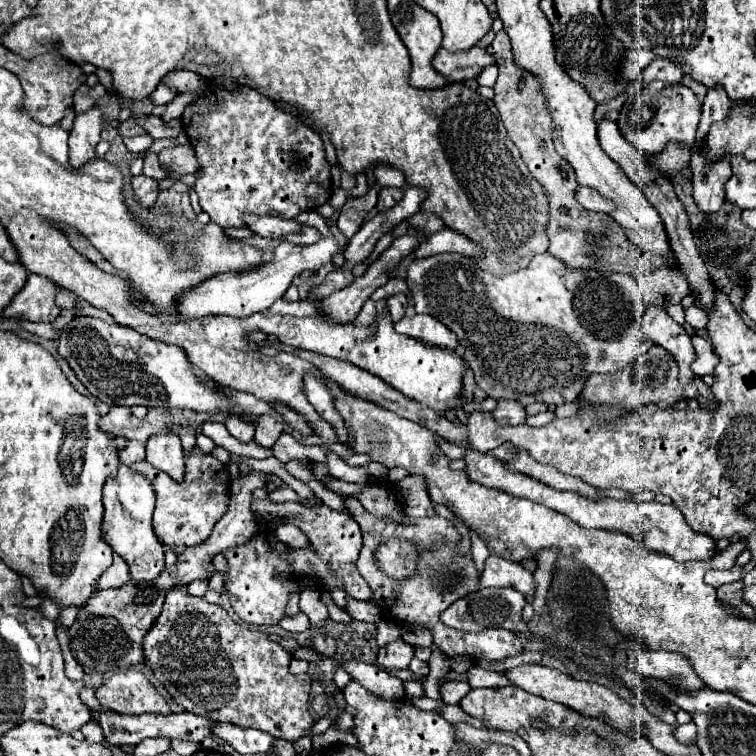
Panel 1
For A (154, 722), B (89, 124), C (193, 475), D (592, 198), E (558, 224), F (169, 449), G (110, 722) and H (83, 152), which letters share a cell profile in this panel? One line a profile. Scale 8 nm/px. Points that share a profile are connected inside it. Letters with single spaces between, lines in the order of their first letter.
A G
B H
C
D
E
F

